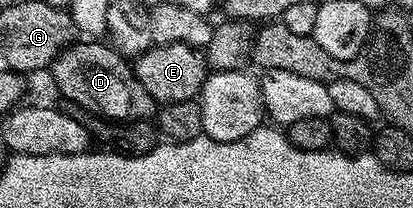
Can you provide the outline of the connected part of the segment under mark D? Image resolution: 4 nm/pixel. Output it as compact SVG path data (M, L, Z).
M76 40L63 50L52 62L52 82L60 89L60 98L78 104L97 118L111 120L116 124L131 124L153 117L152 97L136 79L136 71L129 59L100 40Z

